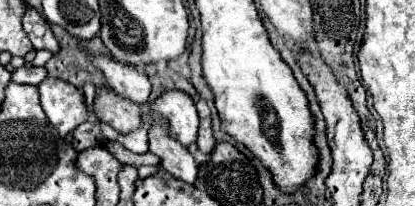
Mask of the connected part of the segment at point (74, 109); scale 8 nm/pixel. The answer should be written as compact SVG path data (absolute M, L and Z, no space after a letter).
M47 76L37 86L37 90L41 96L41 106L61 138L65 138L71 130L89 120L85 96L73 84Z

